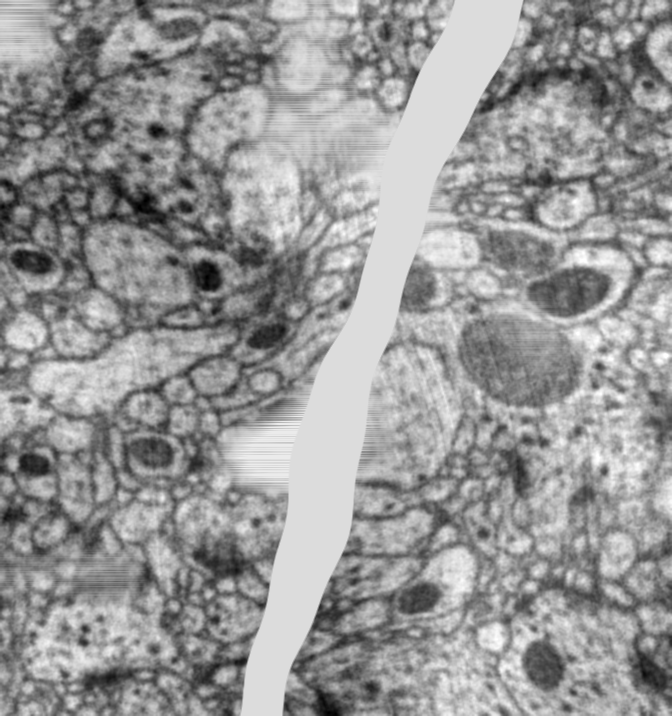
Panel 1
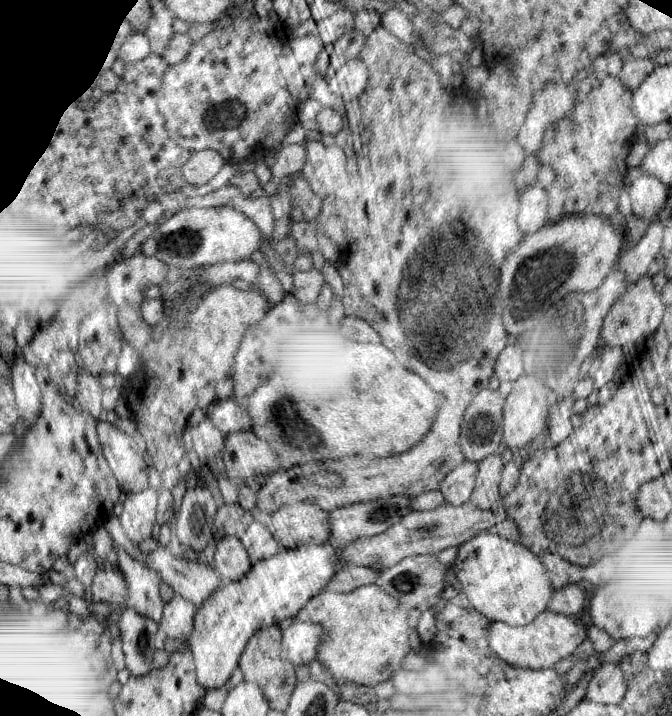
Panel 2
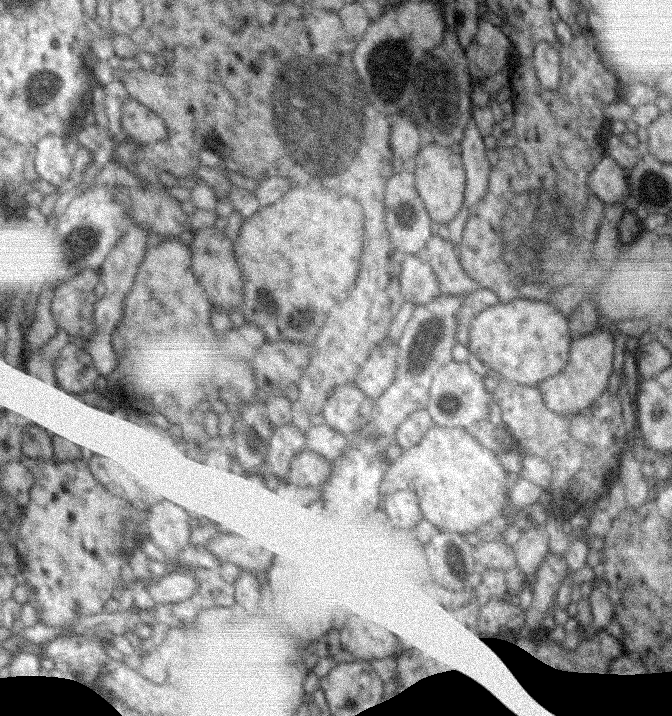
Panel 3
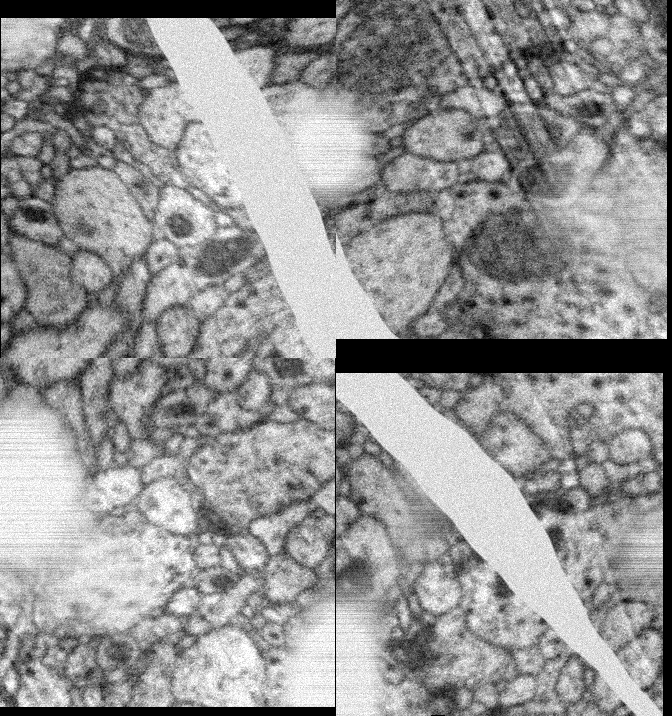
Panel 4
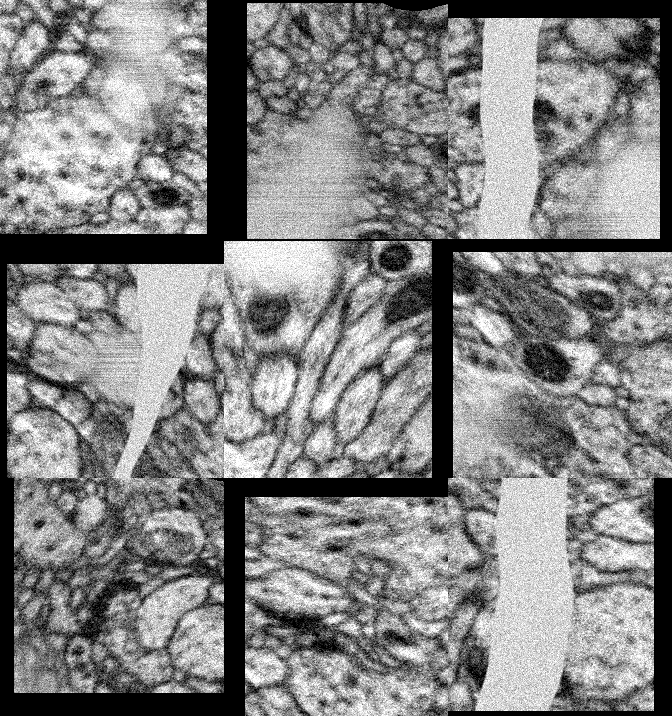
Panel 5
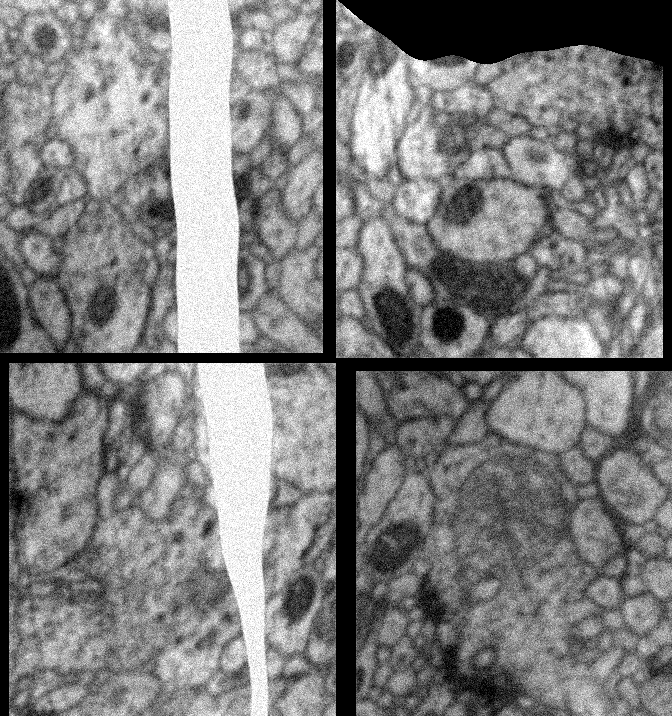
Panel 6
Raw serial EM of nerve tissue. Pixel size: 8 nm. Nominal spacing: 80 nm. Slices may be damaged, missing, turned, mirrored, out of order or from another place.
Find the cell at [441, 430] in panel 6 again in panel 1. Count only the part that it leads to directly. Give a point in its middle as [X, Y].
[320, 290]

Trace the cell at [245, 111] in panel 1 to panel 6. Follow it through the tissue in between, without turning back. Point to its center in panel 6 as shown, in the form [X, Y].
[570, 350]

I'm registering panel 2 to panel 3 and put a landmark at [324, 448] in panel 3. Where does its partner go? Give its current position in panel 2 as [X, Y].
[256, 552]

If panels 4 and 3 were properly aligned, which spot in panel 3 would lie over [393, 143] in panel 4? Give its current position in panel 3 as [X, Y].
[443, 243]

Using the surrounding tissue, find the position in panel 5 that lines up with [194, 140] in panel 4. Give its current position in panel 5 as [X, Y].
[27, 432]

